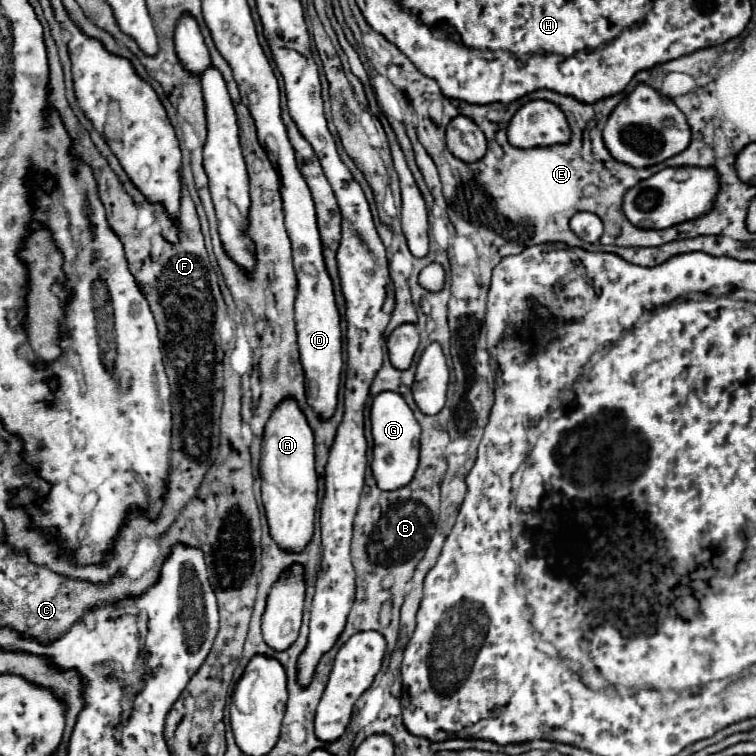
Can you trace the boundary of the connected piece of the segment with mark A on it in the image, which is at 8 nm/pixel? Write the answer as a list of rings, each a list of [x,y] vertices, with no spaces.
[[[293,400],[281,402],[271,414],[261,450],[263,506],[269,522],[269,534],[285,552],[303,552],[313,538],[313,522],[317,508],[317,472],[313,432]]]

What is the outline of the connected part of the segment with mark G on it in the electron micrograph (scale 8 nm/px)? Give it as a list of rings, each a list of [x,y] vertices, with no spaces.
[[[377,394],[371,406],[371,426],[373,426],[373,478],[381,490],[399,490],[413,480],[419,462],[419,436],[421,428],[413,416],[413,410],[399,394]]]

